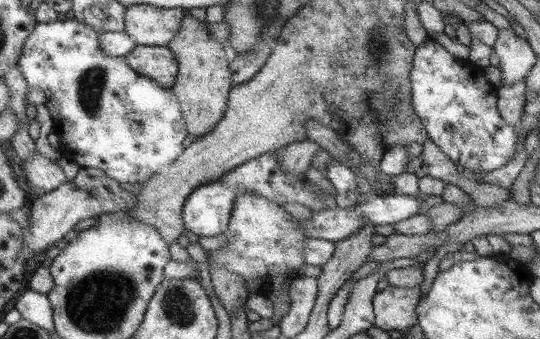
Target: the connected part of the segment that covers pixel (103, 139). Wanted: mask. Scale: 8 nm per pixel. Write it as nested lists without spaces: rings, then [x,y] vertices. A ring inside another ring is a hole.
[[[77,19],[57,20],[53,22],[37,23],[35,29],[33,29],[32,35],[25,40],[22,46],[21,56],[19,57],[17,67],[21,69],[23,73],[23,79],[29,85],[29,88],[41,88],[45,93],[46,101],[44,105],[48,108],[52,116],[53,127],[52,130],[59,134],[61,138],[61,145],[59,146],[60,153],[63,157],[66,157],[73,162],[77,162],[81,167],[89,167],[90,169],[96,168],[108,174],[111,178],[117,180],[117,182],[138,182],[143,184],[149,181],[153,175],[164,173],[169,166],[173,165],[175,160],[181,156],[181,153],[185,150],[183,147],[183,140],[187,134],[187,128],[185,128],[185,120],[181,114],[181,104],[176,99],[175,94],[171,89],[167,89],[164,86],[160,86],[153,80],[146,76],[142,76],[136,70],[133,70],[123,56],[109,56],[105,54],[105,50],[101,50],[98,46],[98,37],[100,33],[93,28],[89,28],[87,24],[83,24],[82,21]]]

